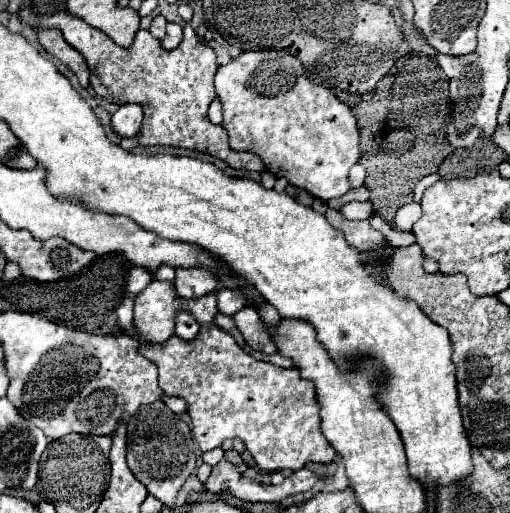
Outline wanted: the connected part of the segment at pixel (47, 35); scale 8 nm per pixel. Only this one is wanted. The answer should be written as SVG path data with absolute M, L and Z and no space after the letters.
M38 29L38 41L50 57L64 61L70 67L70 71L76 73L82 87L88 87L90 69L86 67L84 57L64 41L64 37L58 29Z

